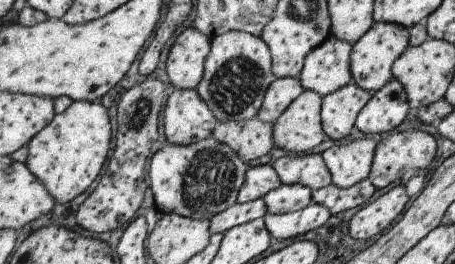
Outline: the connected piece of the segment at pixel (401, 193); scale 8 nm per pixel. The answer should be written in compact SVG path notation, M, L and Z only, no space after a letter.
M398 185L386 191L384 195L380 195L372 203L364 205L350 219L350 236L355 241L364 242L380 235L386 227L390 227L398 219L402 211L405 211L408 199L410 197L405 187Z

